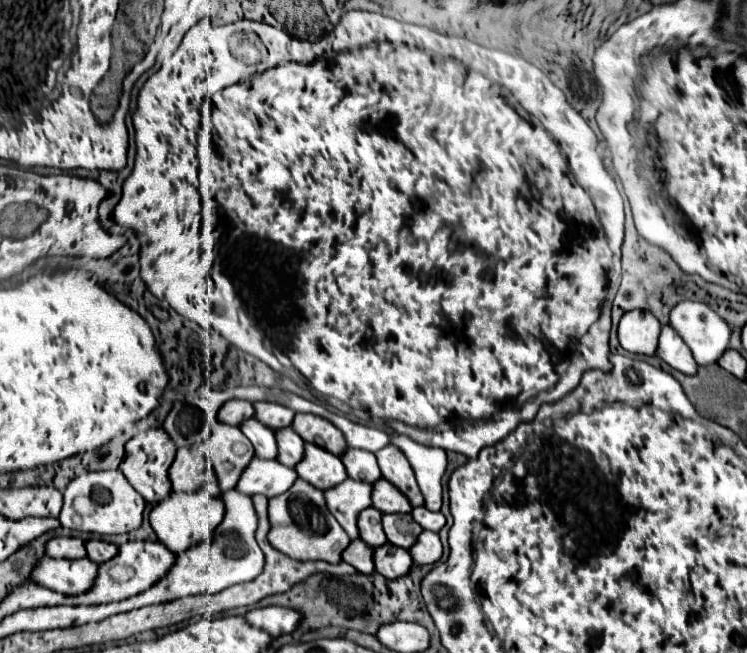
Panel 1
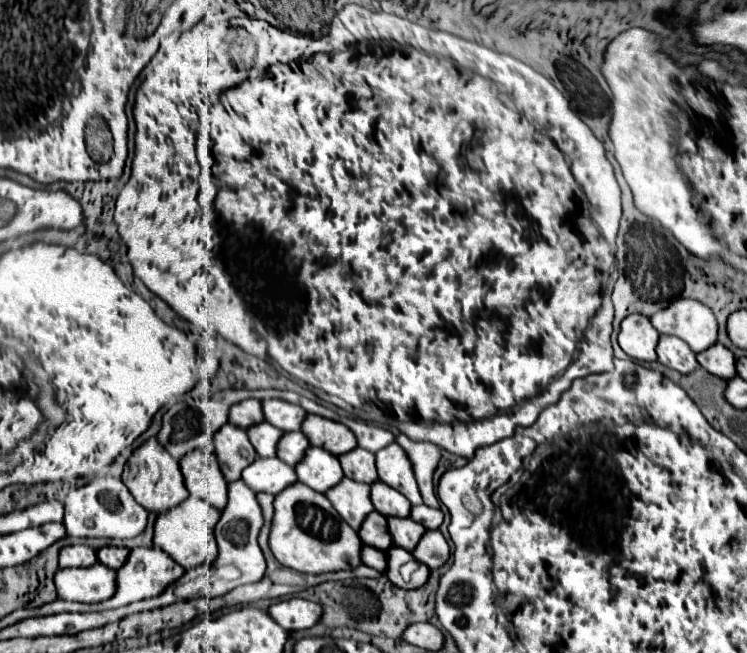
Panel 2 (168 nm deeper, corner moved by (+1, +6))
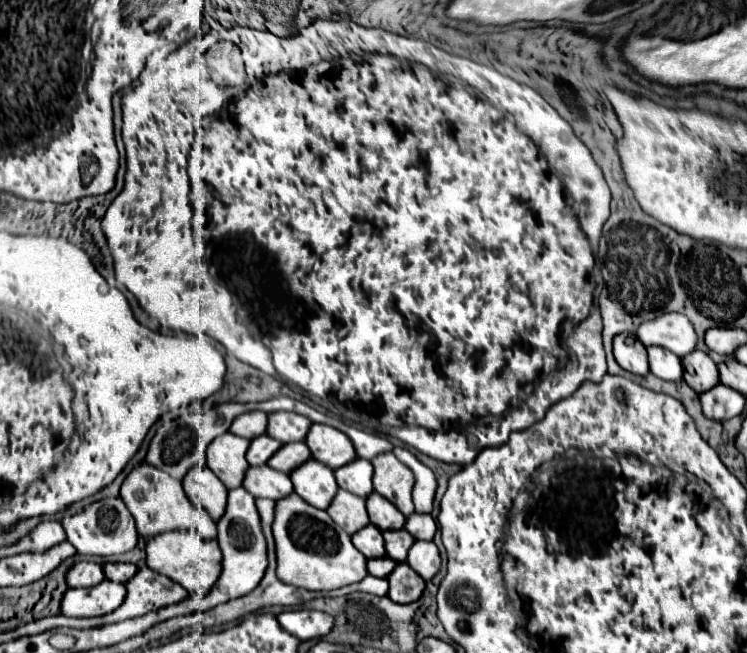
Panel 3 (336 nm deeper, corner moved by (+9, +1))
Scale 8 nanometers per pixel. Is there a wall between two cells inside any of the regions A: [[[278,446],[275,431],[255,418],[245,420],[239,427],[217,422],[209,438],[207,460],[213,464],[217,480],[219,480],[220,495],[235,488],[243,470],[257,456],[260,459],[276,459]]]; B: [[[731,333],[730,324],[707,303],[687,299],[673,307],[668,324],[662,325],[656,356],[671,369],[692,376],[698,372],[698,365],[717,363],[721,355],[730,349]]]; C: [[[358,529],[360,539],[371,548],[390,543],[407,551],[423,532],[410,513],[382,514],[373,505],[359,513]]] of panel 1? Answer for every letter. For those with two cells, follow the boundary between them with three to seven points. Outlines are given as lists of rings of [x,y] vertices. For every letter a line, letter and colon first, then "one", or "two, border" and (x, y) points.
A: two, border (239, 427), (252, 445), (254, 455)
B: two, border (668, 324), (682, 338), (698, 364)
C: two, border (382, 514), (381, 527), (388, 542)

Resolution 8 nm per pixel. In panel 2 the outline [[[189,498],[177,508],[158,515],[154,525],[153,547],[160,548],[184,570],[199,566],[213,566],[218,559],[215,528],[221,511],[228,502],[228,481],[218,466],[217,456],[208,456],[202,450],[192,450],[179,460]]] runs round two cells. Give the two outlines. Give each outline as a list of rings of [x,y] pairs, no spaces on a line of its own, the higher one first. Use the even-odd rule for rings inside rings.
[[[192,450],[179,460],[189,495],[199,498],[222,511],[228,502],[228,481],[218,466],[217,456],[208,456],[202,450]]]
[[[189,495],[186,501],[177,508],[158,515],[154,525],[153,547],[160,548],[174,562],[184,570],[192,570],[199,566],[213,566],[218,559],[218,546],[216,546],[215,528],[221,511],[204,500]]]

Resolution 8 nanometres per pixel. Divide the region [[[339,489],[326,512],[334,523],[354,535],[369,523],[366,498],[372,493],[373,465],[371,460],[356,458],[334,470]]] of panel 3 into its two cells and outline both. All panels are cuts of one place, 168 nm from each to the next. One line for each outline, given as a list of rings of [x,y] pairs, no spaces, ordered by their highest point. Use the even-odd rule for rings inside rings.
[[[356,458],[354,461],[334,470],[334,476],[339,488],[368,498],[372,493],[373,465],[371,460]]]
[[[339,488],[332,503],[325,510],[334,523],[352,536],[355,531],[359,531],[369,523],[365,501],[366,498]]]

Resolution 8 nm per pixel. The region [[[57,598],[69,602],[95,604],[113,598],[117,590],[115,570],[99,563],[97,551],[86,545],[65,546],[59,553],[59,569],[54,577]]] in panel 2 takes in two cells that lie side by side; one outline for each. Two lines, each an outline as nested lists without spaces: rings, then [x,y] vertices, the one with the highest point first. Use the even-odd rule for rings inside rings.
[[[86,545],[65,546],[59,553],[59,569],[89,568],[98,564],[97,551]]]
[[[98,563],[89,568],[58,569],[54,583],[58,599],[95,604],[114,597],[117,574],[115,570]]]

